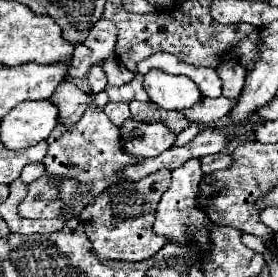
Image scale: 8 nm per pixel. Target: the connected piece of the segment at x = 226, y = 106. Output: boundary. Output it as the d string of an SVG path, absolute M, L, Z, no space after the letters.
M227 97L203 99L199 105L195 105L191 109L185 109L183 115L187 115L189 121L193 121L193 123L209 125L209 123L215 123L217 119L225 117L233 107L235 107L235 101L231 101Z

